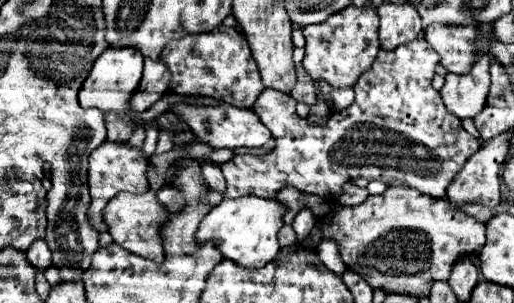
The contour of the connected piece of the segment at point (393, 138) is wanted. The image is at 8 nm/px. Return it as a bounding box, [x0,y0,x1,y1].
[221,39,481,203]

